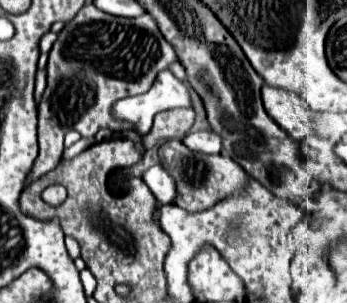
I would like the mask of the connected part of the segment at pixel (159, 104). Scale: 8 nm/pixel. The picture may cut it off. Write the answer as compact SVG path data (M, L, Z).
M164 70L146 94L118 100L112 108L112 118L132 124L134 130L144 136L152 128L152 118L158 112L172 108L192 108L192 100L188 86L170 70Z

